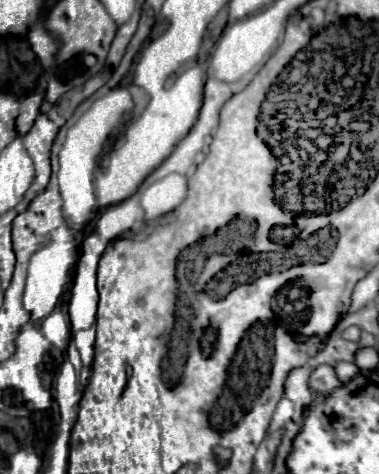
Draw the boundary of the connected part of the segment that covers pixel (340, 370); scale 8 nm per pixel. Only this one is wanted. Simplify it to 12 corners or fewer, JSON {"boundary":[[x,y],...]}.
{"boundary":[[335,362],[337,378],[349,382],[359,372],[353,362]]}

